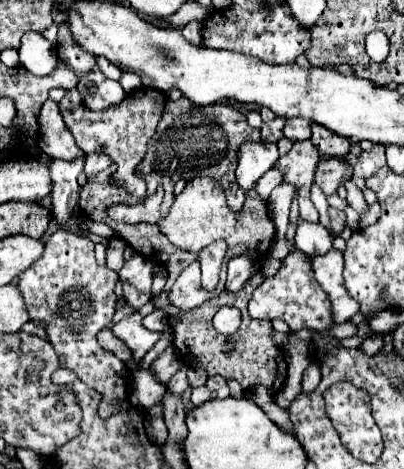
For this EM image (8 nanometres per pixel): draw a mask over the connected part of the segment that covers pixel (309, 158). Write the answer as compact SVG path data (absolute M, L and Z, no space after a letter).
M301 140L301 142L295 142L293 148L285 156L281 156L275 164L283 172L285 180L289 180L291 184L297 186L301 220L305 220L305 222L319 222L319 212L309 198L317 162L319 162L317 148L309 140Z

